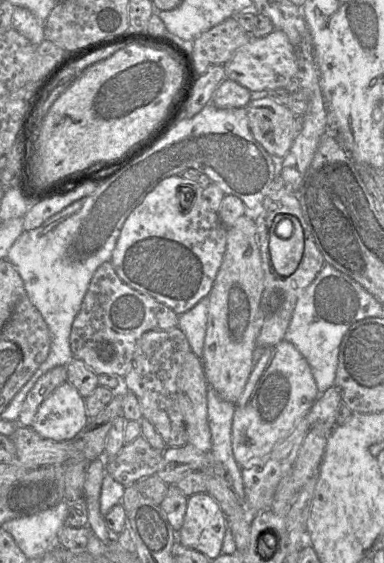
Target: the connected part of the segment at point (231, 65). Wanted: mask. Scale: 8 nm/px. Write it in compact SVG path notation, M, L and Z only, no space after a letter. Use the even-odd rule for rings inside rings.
M274 29L262 38L252 38L239 48L224 65L225 78L233 80L247 88L252 94L285 88L297 73L296 56L287 35Z

